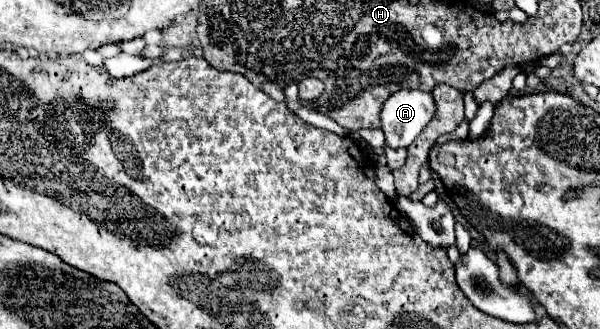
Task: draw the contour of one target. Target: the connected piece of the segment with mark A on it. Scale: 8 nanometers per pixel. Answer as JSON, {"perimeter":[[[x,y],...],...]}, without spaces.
{"perimeter":[[[401,89],[393,93],[381,107],[381,129],[389,147],[407,147],[433,119],[433,95],[417,89]]]}

